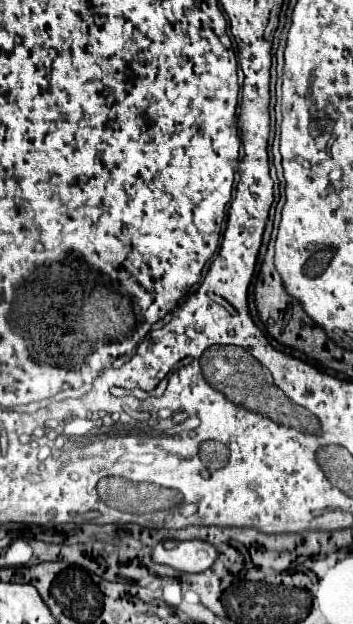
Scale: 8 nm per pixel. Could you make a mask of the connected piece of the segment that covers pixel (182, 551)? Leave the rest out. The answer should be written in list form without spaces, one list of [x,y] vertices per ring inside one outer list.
[[[160,541],[154,551],[152,559],[162,565],[170,565],[182,573],[202,573],[212,567],[218,559],[218,549],[206,541]]]

